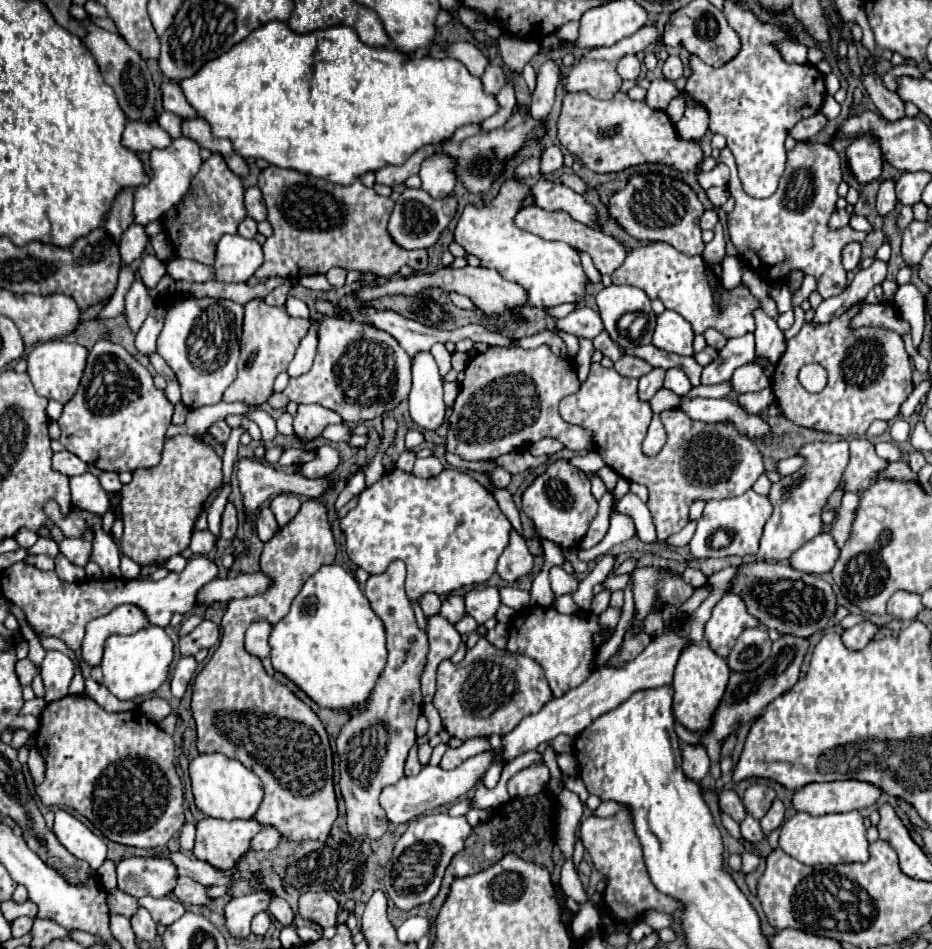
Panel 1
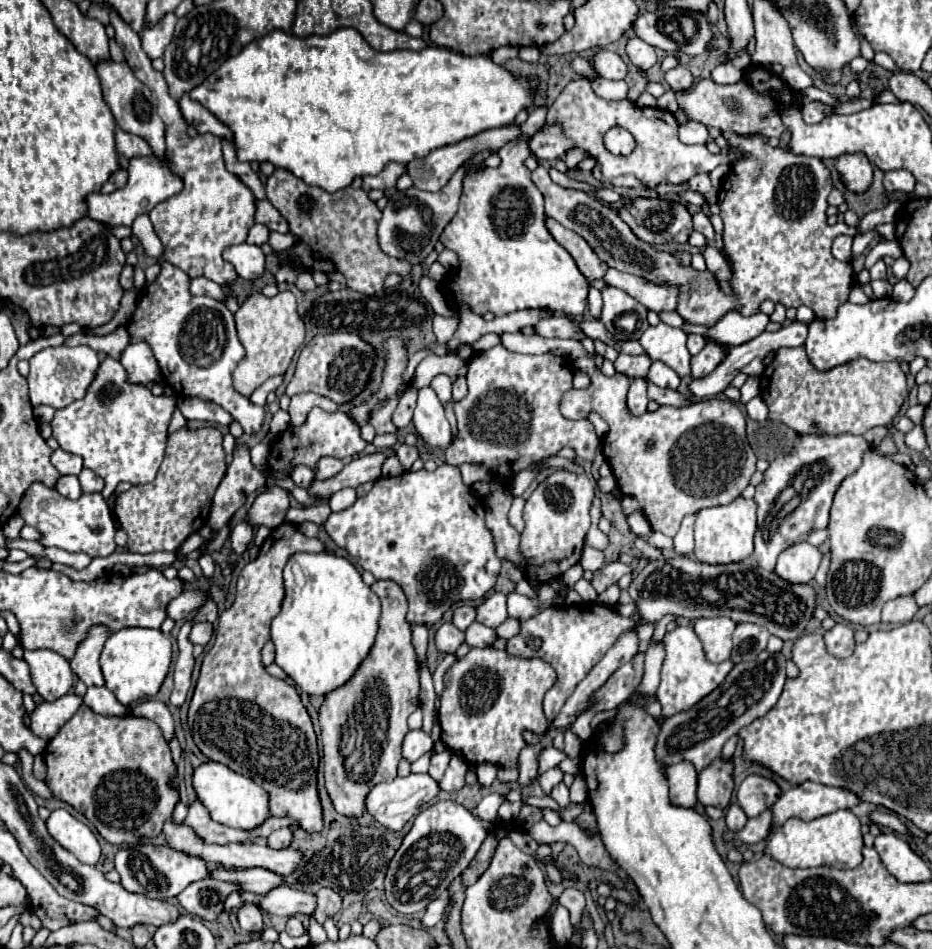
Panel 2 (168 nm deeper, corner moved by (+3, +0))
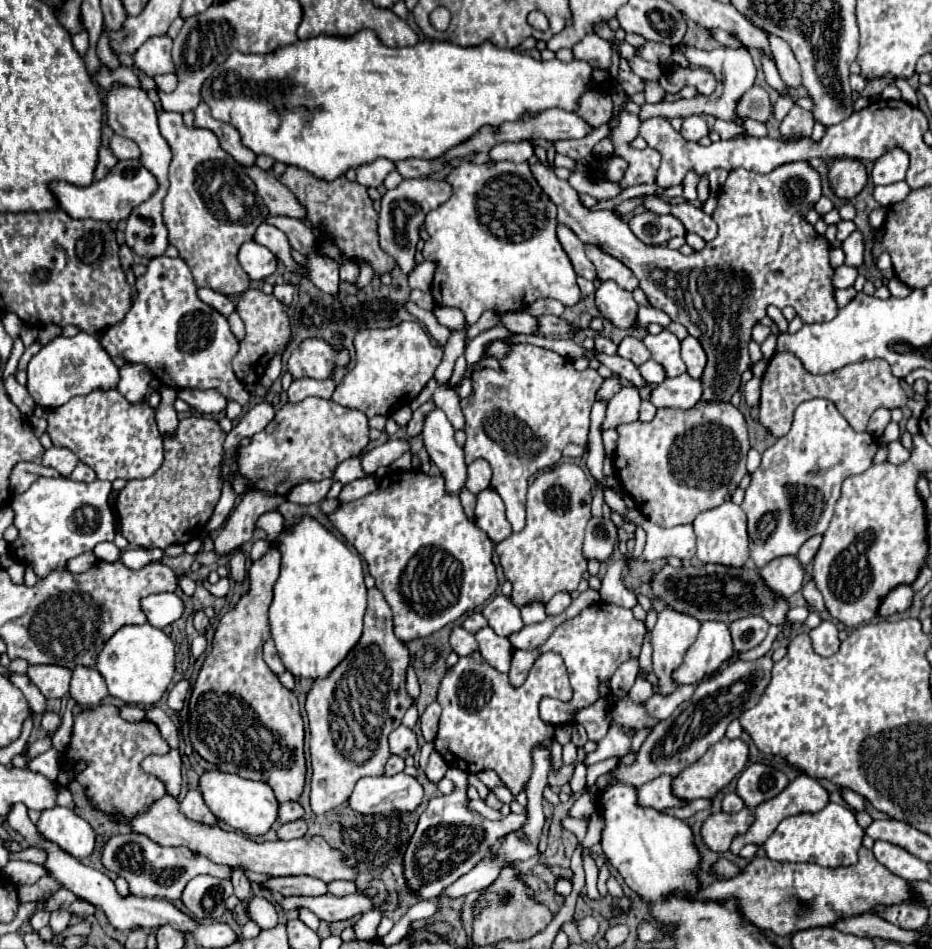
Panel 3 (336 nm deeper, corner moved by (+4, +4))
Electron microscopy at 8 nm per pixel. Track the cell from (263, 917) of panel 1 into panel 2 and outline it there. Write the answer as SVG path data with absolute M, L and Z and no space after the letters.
M243 903L237 911L237 919L243 931L247 933L259 933L263 931L263 919L261 919L261 911L255 903Z

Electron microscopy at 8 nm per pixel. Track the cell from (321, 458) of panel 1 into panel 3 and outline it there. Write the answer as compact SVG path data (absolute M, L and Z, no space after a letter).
M352 457L352 459L346 459L346 461L338 463L336 469L334 469L334 475L332 475L332 479L340 481L340 483L350 483L350 481L360 479L360 477L366 477L366 475L364 475L364 471L360 467L358 457Z

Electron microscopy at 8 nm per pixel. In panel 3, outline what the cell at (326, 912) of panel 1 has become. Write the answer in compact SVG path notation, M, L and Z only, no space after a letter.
M330 881L328 893L336 895L336 897L346 897L350 893L356 893L356 885L354 885L354 881Z

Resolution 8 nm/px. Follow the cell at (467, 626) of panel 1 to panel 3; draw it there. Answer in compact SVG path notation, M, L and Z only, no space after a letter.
M482 627L474 637L478 641L478 649L484 655L484 659L494 669L498 669L502 673L508 673L512 651L514 651L514 647L510 645L510 641L506 637L496 635L490 627Z

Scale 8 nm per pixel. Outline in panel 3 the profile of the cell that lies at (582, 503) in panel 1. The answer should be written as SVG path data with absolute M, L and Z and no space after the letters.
M576 463L556 465L554 469L540 473L528 487L526 527L520 533L510 535L500 545L496 545L496 553L500 557L504 575L514 587L514 605L522 607L534 599L546 603L554 593L572 593L578 587L588 563L582 555L582 541L586 523L592 517L590 489L590 479Z

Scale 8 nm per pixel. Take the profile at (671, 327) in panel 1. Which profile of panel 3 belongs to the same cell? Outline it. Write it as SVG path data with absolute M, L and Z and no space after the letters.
M664 329L658 335L648 333L642 341L648 347L648 351L652 353L652 359L664 365L668 377L686 373L686 365L680 359L680 339L674 333Z

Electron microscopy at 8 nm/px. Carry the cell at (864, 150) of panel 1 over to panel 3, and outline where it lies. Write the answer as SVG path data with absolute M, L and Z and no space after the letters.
M836 159L830 167L828 181L838 197L854 199L864 189L868 173L858 159Z

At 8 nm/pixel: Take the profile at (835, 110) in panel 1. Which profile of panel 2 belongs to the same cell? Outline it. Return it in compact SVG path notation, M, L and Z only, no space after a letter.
M807 103L801 109L805 123L819 123L823 117L827 117L827 107L823 103Z

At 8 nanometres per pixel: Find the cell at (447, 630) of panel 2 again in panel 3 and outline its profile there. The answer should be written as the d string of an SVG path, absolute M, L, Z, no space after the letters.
M454 627L452 633L450 633L450 647L452 647L460 657L464 657L464 655L470 655L472 651L476 651L476 649L478 649L478 643L476 643L474 635L468 633L466 629Z

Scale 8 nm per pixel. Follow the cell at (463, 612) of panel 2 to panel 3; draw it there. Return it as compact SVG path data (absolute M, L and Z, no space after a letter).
M478 611L470 613L470 615L464 619L464 623L462 623L462 627L464 627L466 631L470 631L470 633L476 633L476 631L478 631L480 627L484 627L484 625L488 625L488 623L486 623L484 615L478 613Z

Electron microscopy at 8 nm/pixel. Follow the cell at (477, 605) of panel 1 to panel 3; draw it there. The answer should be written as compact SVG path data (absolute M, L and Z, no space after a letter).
M496 595L492 597L484 609L482 615L486 617L488 625L496 631L496 635L508 637L514 631L522 629L522 619L520 619L520 609L512 603L512 599L504 597L504 595Z

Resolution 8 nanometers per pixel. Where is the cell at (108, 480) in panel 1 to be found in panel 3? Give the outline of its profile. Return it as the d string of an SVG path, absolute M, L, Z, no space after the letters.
M78 463L78 465L76 465L76 469L72 471L70 479L72 479L72 481L80 481L80 483L90 483L90 481L94 481L94 479L96 479L96 473L94 473L88 465Z

